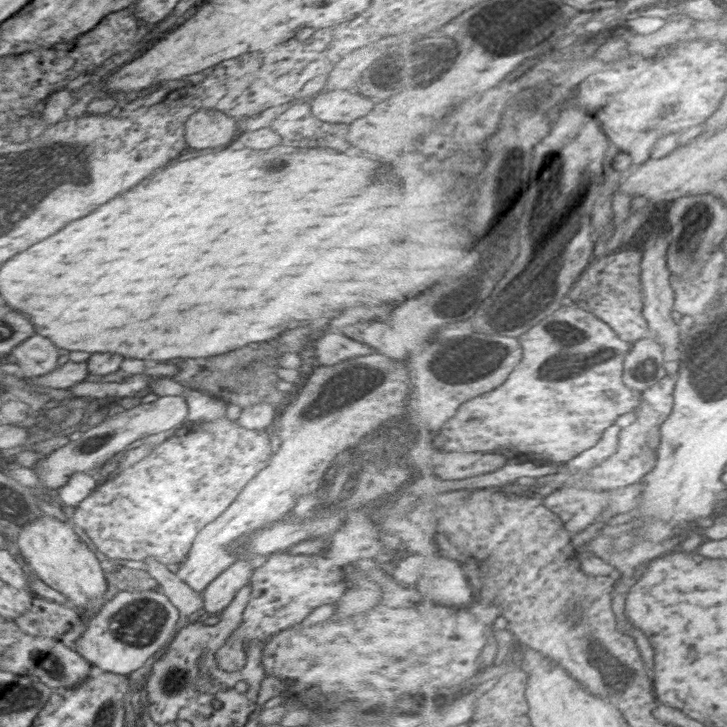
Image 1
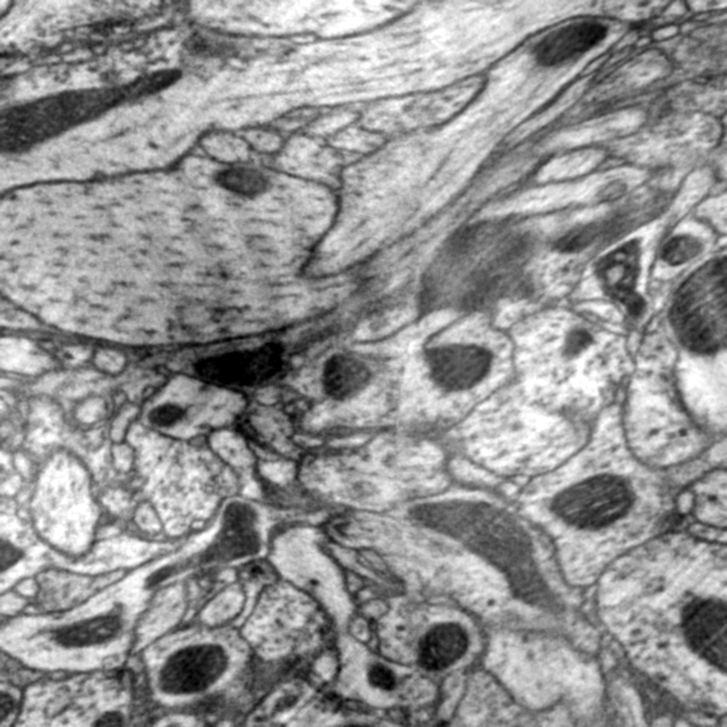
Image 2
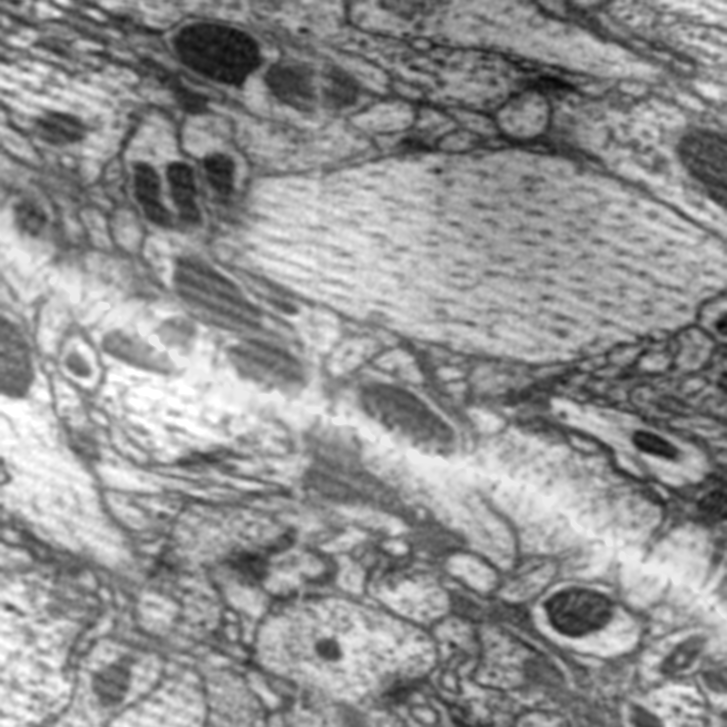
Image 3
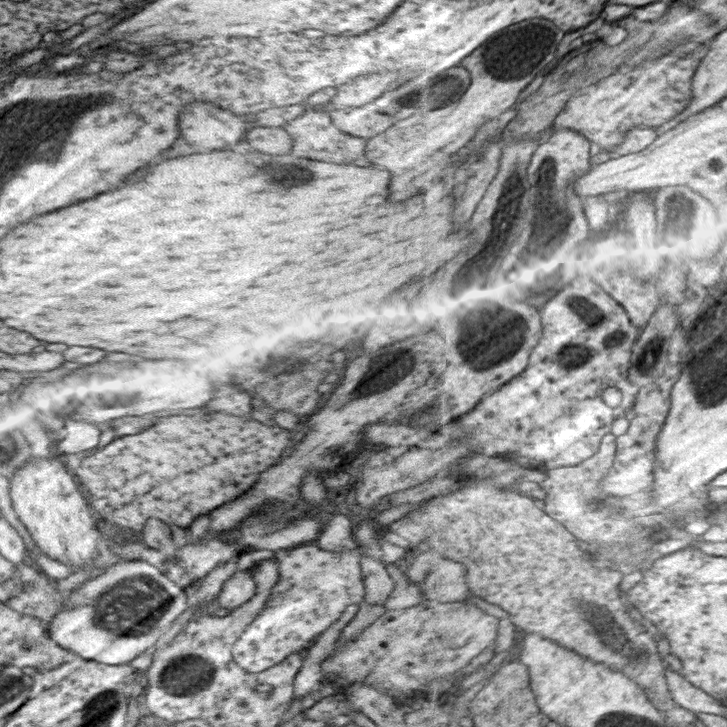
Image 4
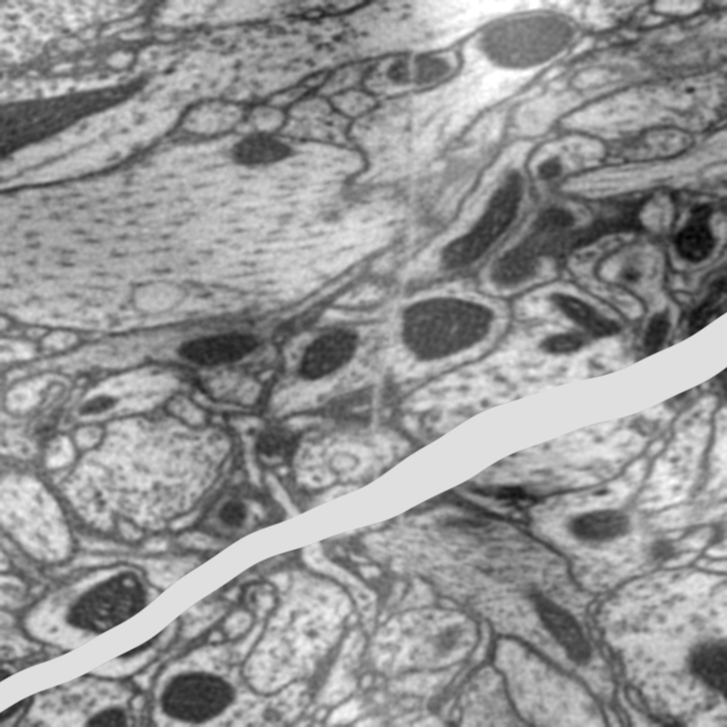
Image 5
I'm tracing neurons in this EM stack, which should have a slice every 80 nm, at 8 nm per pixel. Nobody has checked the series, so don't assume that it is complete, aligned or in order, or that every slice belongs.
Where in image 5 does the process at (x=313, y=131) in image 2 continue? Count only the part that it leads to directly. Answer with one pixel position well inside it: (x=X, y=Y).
(x=349, y=76)

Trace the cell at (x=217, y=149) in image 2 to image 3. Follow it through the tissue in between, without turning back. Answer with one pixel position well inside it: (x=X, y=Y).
(x=527, y=116)

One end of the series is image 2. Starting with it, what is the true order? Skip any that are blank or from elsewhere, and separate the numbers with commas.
2, 5, 4, 1, 3

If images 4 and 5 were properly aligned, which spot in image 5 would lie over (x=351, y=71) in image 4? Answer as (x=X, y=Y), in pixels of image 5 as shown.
(x=345, y=51)

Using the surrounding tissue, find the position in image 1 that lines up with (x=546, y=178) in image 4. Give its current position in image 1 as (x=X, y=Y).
(x=550, y=184)

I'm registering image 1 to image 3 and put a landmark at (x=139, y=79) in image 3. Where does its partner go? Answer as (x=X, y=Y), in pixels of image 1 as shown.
(x=592, y=55)

